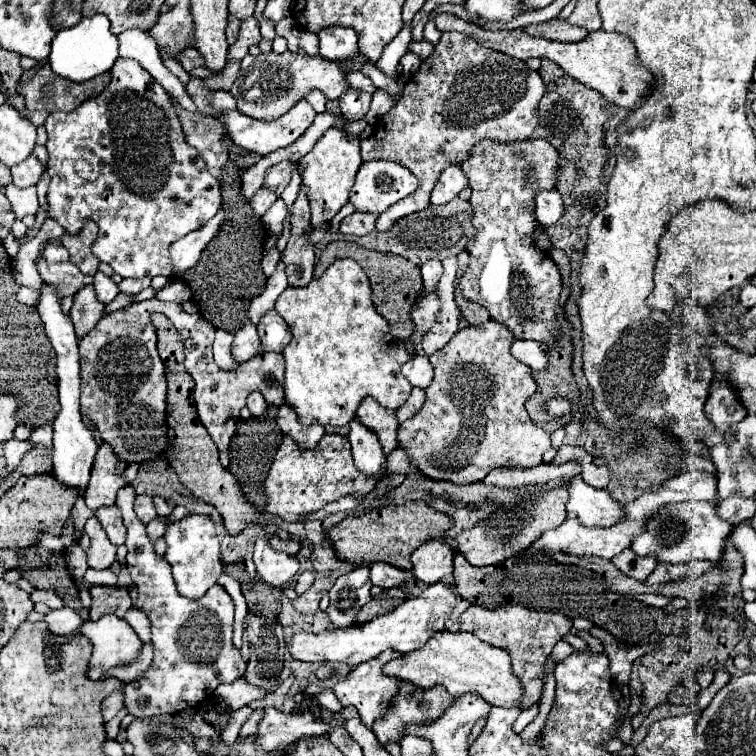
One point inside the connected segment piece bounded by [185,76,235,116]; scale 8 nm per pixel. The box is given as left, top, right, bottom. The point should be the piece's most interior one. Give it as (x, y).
(211, 102)

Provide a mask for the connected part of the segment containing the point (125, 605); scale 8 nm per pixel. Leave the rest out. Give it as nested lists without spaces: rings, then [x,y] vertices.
[[[93,586],[90,588],[92,603],[89,609],[91,620],[101,618],[101,614],[125,614],[131,606],[133,600],[129,598],[129,592],[125,588],[97,588]]]

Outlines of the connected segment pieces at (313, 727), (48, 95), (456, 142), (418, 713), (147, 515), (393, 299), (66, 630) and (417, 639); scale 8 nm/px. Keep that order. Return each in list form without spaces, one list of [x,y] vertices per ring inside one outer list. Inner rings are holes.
[[[273,706],[263,708],[263,718],[257,724],[255,746],[263,750],[275,750],[279,746],[293,744],[301,736],[311,734],[327,734],[329,724],[311,712],[301,714],[285,714]]]
[[[43,64],[43,66],[37,68],[35,76],[29,78],[29,82],[17,86],[17,92],[21,96],[25,96],[27,108],[55,112],[55,110],[77,108],[83,100],[89,100],[89,98],[97,96],[99,86],[103,90],[107,82],[109,82],[109,74],[105,72],[101,76],[95,76],[89,82],[71,84],[71,80],[65,80],[65,78],[57,76],[49,68],[49,64]]]
[[[445,32],[441,40],[435,46],[435,54],[425,58],[421,62],[421,68],[413,78],[407,82],[401,100],[385,114],[381,116],[373,126],[373,136],[367,140],[361,140],[361,156],[363,160],[391,160],[405,168],[409,168],[417,180],[419,186],[413,194],[409,194],[405,200],[399,200],[389,210],[379,214],[375,230],[385,232],[389,230],[397,220],[425,210],[429,206],[429,194],[441,174],[441,170],[447,164],[461,164],[465,156],[469,154],[469,148],[473,144],[489,138],[495,142],[511,142],[511,140],[525,140],[531,136],[533,128],[537,126],[537,104],[541,96],[545,94],[545,84],[539,76],[539,72],[527,70],[523,60],[511,58],[503,52],[489,50],[475,42],[473,38],[459,34],[459,32]]]
[[[419,688],[411,698],[397,700],[395,706],[389,706],[385,718],[373,726],[373,732],[381,744],[389,740],[399,742],[405,724],[431,724],[449,704],[451,696],[445,692],[445,688]]]
[[[137,496],[135,498],[135,514],[143,524],[149,524],[157,516],[153,502],[151,502],[151,496]]]
[[[337,240],[331,242],[319,256],[319,262],[315,264],[315,278],[319,278],[335,258],[355,258],[357,264],[365,270],[369,282],[371,282],[371,290],[373,290],[373,304],[377,308],[377,312],[389,322],[391,326],[391,334],[399,340],[405,340],[405,336],[409,336],[409,304],[413,304],[413,296],[417,296],[417,292],[423,288],[423,280],[419,274],[419,266],[415,266],[411,260],[391,254],[391,252],[377,252],[377,250],[369,250],[363,246],[357,246],[355,242],[349,240]]]
[[[59,608],[59,610],[51,610],[44,617],[51,634],[65,636],[65,634],[73,634],[77,632],[77,628],[83,624],[81,616],[71,610],[71,608]]]
[[[445,582],[431,584],[421,596],[405,600],[399,608],[395,608],[391,614],[377,616],[367,624],[353,626],[347,630],[325,630],[321,634],[295,634],[289,642],[289,652],[295,660],[303,662],[331,662],[331,664],[347,664],[357,666],[365,660],[375,658],[383,650],[391,648],[395,652],[409,652],[411,648],[421,648],[425,640],[437,630],[445,628],[445,622],[451,616],[451,610],[455,606],[455,594],[447,588]]]

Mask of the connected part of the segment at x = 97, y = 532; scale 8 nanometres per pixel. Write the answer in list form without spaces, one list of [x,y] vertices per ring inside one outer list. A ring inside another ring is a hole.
[[[91,516],[83,528],[83,532],[91,538],[91,548],[87,554],[87,562],[91,568],[109,568],[115,562],[117,548],[109,542],[101,524],[95,516]]]

